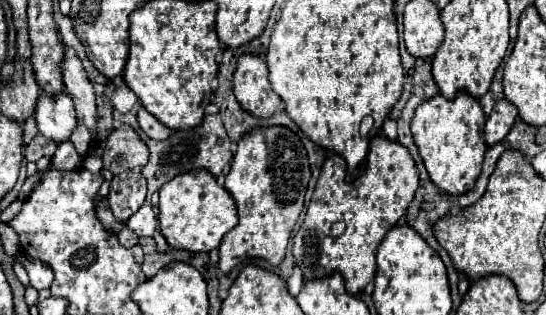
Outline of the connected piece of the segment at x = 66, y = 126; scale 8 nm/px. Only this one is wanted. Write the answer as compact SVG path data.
M41 94L35 108L35 122L45 138L57 144L67 142L77 128L75 108L69 94L59 94L55 98Z

